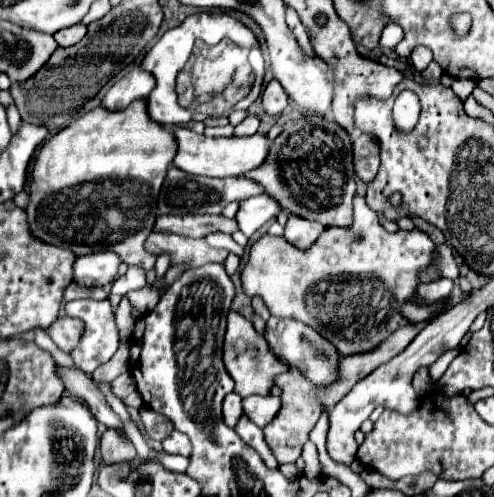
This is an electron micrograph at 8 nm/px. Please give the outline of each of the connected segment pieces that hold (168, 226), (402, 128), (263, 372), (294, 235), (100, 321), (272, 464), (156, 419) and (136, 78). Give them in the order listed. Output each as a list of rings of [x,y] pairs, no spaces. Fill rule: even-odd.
[[[187,214],[187,216],[159,216],[155,222],[155,230],[173,232],[187,238],[205,238],[215,232],[233,234],[239,230],[239,226],[237,220],[229,220],[223,214],[219,216]]]
[[[405,90],[395,98],[395,106],[393,106],[393,124],[399,132],[409,132],[413,130],[413,126],[419,120],[419,98],[417,94]]]
[[[231,310],[227,320],[227,334],[223,344],[223,362],[229,372],[229,376],[235,380],[235,392],[241,398],[261,394],[269,396],[271,388],[275,386],[275,376],[281,372],[287,372],[287,366],[269,350],[269,344],[265,342],[265,336],[257,334],[251,320],[245,318],[241,312]]]
[[[289,214],[289,220],[285,224],[285,238],[293,246],[305,250],[305,248],[309,248],[317,240],[317,236],[323,230],[325,230],[325,226],[321,226],[319,222],[309,222],[309,220],[303,220],[297,214]]]
[[[75,300],[65,306],[67,316],[79,318],[85,322],[85,332],[77,348],[73,350],[73,360],[77,368],[85,370],[85,374],[93,374],[93,370],[107,362],[117,346],[119,336],[113,320],[113,310],[109,300]]]
[[[245,414],[239,418],[239,422],[237,422],[237,426],[235,426],[235,432],[241,436],[241,440],[243,440],[245,444],[249,444],[253,450],[257,450],[257,452],[261,454],[263,462],[265,462],[269,468],[277,468],[277,466],[279,466],[279,462],[275,460],[275,456],[271,454],[269,446],[267,446],[265,440],[263,440],[263,430],[261,430],[259,426],[255,426],[253,422],[249,422],[249,418],[245,418]]]
[[[141,408],[139,410],[139,418],[141,418],[141,424],[143,424],[143,428],[145,428],[145,432],[149,434],[149,438],[153,438],[153,440],[163,440],[163,438],[167,438],[171,432],[173,432],[173,424],[165,418],[165,416],[161,416],[161,414],[155,414],[153,410],[149,410],[149,408]]]
[[[133,68],[127,76],[117,80],[103,98],[103,106],[109,110],[123,110],[137,98],[147,98],[153,90],[153,74],[145,74],[141,68]]]

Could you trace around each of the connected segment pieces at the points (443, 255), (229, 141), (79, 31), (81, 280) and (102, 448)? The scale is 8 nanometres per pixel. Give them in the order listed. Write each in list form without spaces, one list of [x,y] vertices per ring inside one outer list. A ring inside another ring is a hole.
[[[447,244],[437,246],[435,264],[423,274],[423,280],[425,280],[425,282],[437,280],[437,278],[449,278],[449,280],[459,278],[459,268],[457,268],[457,262],[455,262],[455,258],[453,258],[453,250],[451,250],[451,246],[447,246]]]
[[[175,128],[177,138],[177,156],[173,160],[173,166],[179,170],[185,170],[187,174],[195,176],[213,176],[213,178],[227,178],[227,176],[243,176],[249,170],[261,166],[269,154],[269,146],[273,144],[271,138],[265,134],[253,134],[247,138],[231,136],[231,138],[209,138],[205,134],[195,134],[185,128]]]
[[[75,24],[75,26],[69,26],[61,32],[55,34],[55,40],[59,42],[59,46],[73,46],[77,44],[83,36],[87,34],[87,26],[85,24]]]
[[[97,252],[97,254],[87,254],[77,258],[75,262],[75,272],[73,278],[77,284],[81,286],[105,286],[109,282],[115,280],[119,266],[121,266],[121,258],[117,258],[117,254],[113,252]]]
[[[107,429],[100,437],[99,452],[107,465],[113,462],[137,464],[139,458],[132,442],[124,440],[114,429]]]

